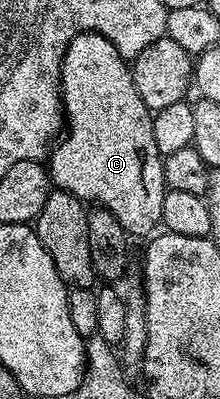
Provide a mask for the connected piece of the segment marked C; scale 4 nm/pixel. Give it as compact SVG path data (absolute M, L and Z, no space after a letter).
M81 32L71 38L61 63L61 107L63 135L54 143L47 157L52 187L70 192L82 202L105 208L119 220L130 237L148 237L154 231L152 228L161 224L163 198L167 191L161 165L163 157L159 146L155 146L153 113L143 98L139 98L139 90L135 90L130 65L110 40L103 38L103 34Z

